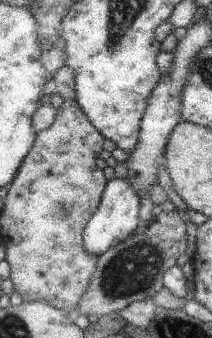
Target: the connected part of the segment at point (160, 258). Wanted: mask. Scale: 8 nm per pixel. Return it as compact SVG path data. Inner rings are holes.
M176 210L168 214L162 212L156 219L151 218L146 227L139 227L125 242L120 242L98 258L97 272L75 313L78 312L86 317L95 314L100 318L102 315L119 313L129 305L146 298L153 298L164 286L165 273L177 264L177 258L185 254L185 250L187 250L187 224L181 220Z

